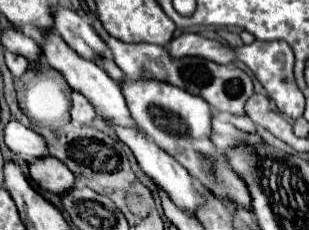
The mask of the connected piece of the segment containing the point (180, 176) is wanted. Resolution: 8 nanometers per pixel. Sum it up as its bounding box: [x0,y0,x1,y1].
[108,121,204,213]

